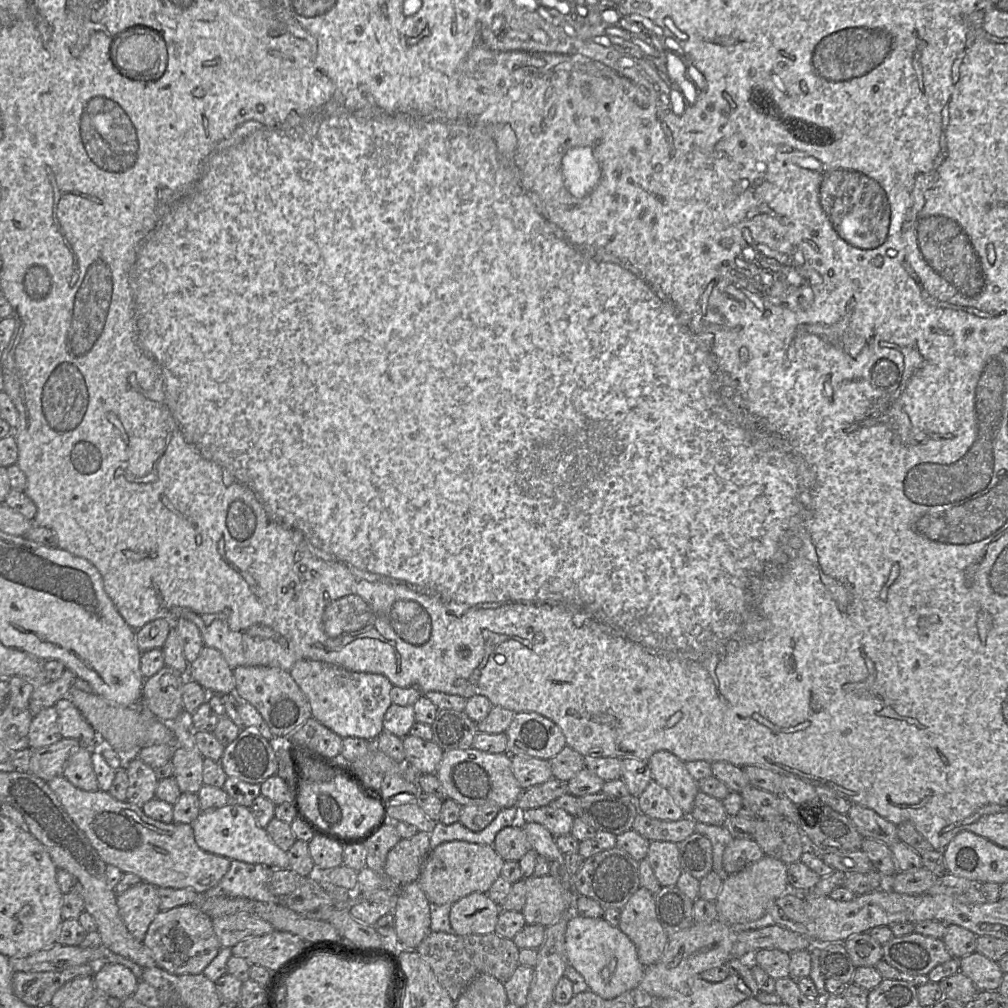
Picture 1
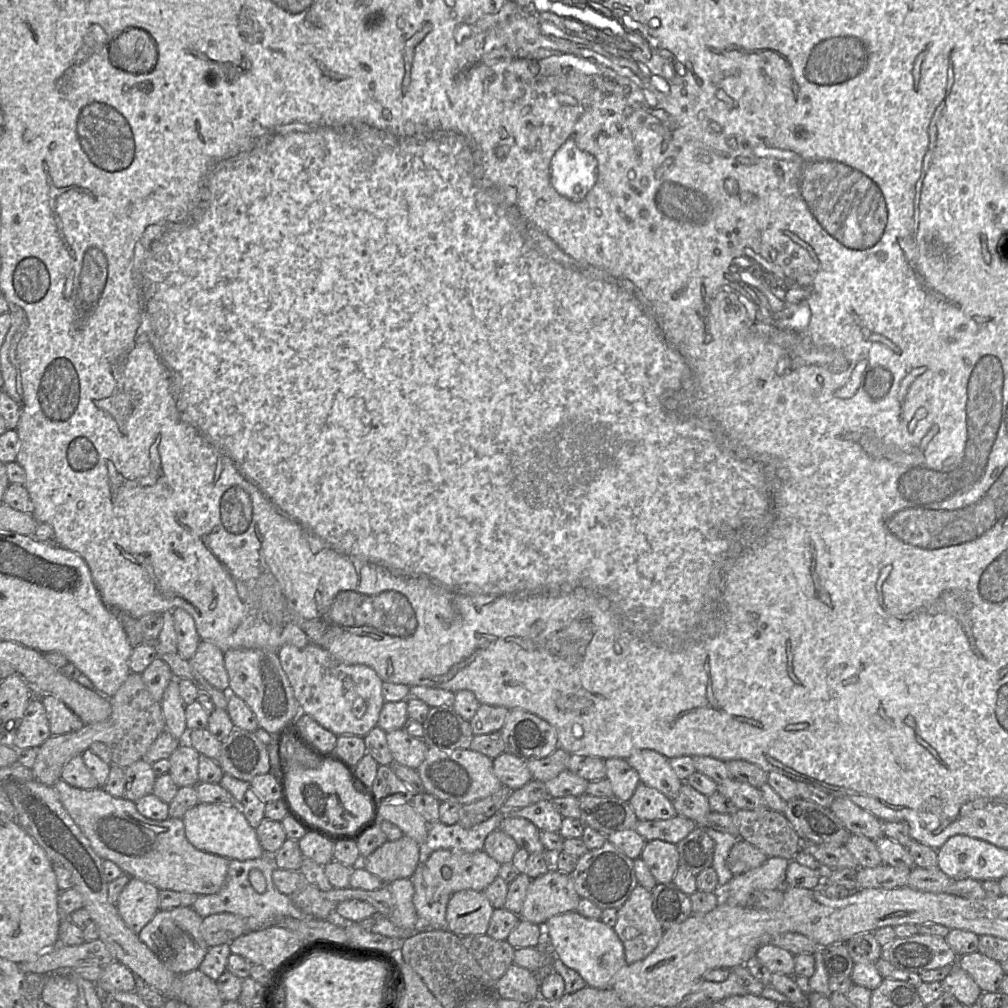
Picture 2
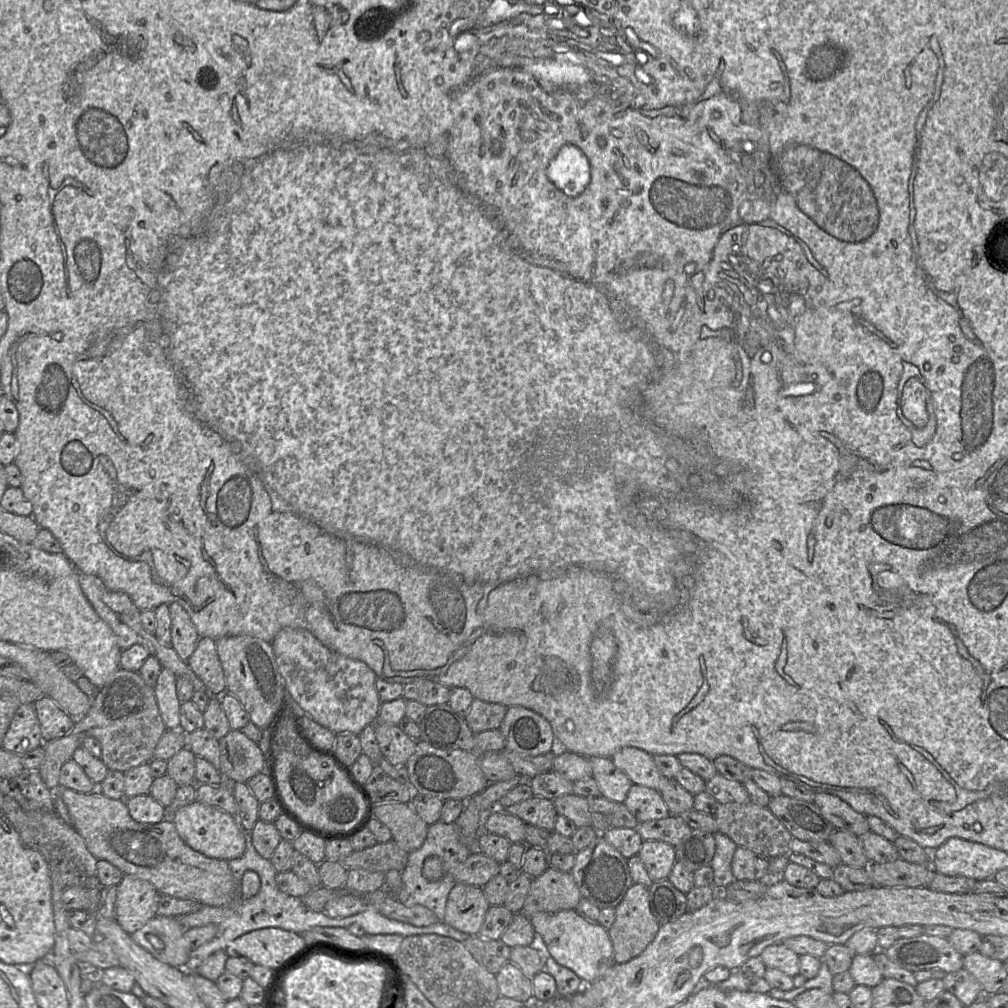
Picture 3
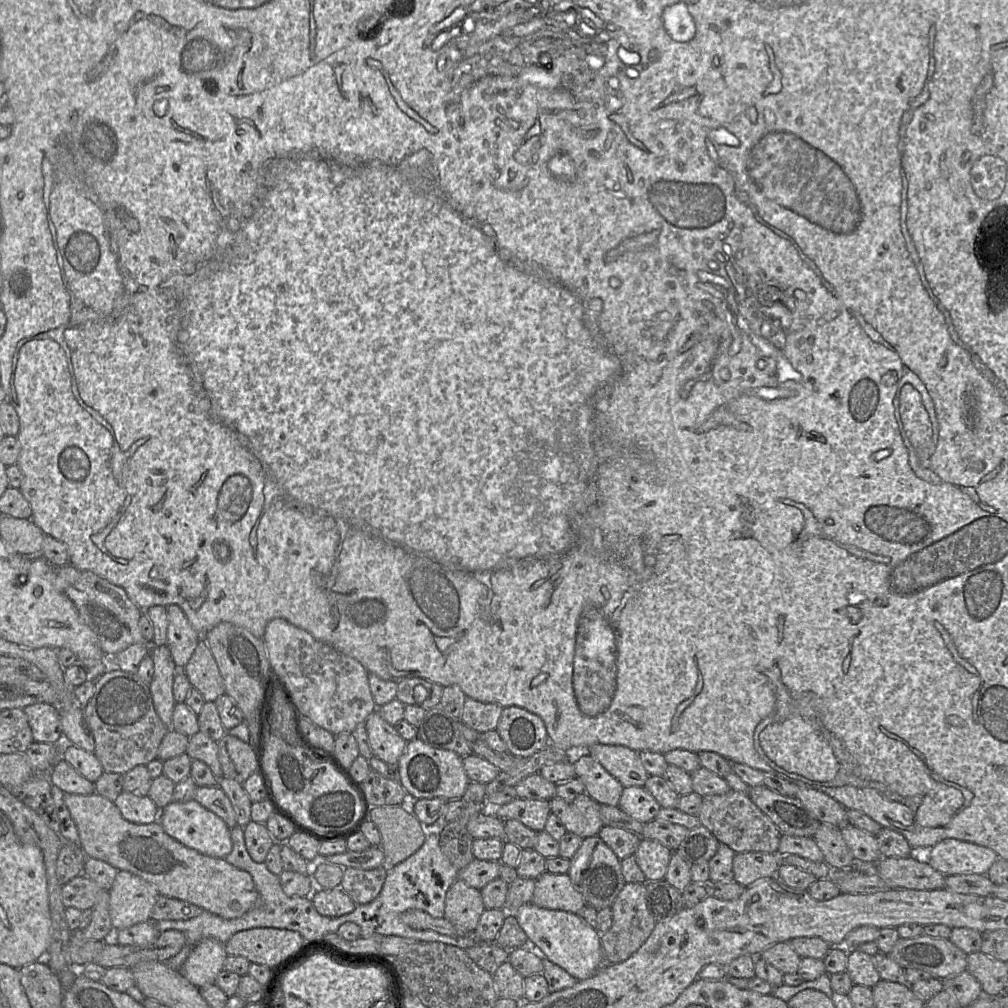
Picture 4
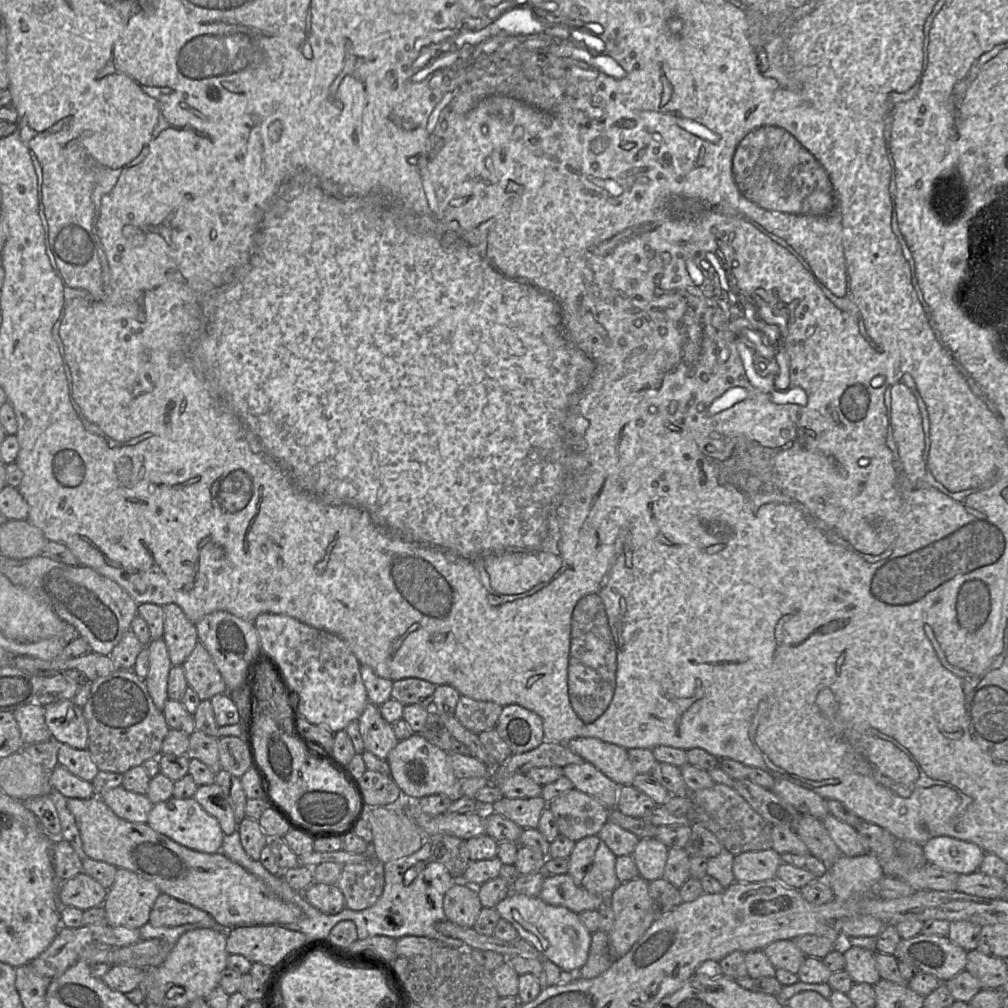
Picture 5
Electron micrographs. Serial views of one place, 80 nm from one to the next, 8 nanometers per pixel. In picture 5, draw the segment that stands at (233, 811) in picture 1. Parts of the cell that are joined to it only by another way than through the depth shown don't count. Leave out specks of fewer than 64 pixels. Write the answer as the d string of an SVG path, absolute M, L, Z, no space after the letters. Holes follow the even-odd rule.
M194 798L170 799L154 804L147 820L154 831L189 849L213 854L221 851L224 833L219 822L207 813Z

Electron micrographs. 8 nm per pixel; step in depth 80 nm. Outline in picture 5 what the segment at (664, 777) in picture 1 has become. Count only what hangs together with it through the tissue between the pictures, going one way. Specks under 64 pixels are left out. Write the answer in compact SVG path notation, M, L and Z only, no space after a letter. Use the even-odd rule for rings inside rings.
M593 737L572 739L566 745L619 787L631 785L638 775L623 747Z

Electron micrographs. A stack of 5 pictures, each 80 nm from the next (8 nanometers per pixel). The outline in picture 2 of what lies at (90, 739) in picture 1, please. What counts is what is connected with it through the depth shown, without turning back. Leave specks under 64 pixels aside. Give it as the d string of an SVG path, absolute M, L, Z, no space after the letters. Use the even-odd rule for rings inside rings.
M42 695L40 700L45 707L52 736L78 731L85 725L83 721L57 697L53 695Z

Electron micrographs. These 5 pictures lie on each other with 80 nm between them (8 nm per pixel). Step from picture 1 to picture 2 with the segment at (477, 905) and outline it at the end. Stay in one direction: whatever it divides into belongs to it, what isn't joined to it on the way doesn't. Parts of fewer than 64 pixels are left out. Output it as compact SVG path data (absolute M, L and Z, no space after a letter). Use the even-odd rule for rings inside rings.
M467 889L455 892L447 904L447 929L460 937L484 935L493 910L482 891Z

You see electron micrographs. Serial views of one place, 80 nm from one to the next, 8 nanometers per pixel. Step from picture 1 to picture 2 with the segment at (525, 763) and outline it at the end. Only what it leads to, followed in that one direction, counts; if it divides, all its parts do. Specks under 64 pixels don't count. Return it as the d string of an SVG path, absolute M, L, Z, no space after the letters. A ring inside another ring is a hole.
M506 751L493 759L493 770L509 790L517 790L532 780L526 759Z

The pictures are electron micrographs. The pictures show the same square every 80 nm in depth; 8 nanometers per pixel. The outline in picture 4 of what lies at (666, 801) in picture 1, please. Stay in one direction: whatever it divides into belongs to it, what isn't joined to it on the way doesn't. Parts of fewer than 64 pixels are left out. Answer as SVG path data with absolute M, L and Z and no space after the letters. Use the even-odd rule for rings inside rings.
M641 786L624 787L618 807L644 824L654 820L661 809L657 800Z

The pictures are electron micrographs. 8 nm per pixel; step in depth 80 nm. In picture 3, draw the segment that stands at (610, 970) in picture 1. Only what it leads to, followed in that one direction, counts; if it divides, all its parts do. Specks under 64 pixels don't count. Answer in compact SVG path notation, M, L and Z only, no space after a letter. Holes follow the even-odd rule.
M574 909L557 912L537 912L529 917L538 943L544 944L549 955L560 965L569 968L590 984L601 978L613 962L613 945L606 930L599 923L587 921Z

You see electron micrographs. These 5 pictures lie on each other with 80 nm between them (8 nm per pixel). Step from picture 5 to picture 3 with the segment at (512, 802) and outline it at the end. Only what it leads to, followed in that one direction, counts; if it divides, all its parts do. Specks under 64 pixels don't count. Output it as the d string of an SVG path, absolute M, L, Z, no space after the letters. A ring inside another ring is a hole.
M536 796L509 806L503 811L518 817L526 825L544 828L550 832L554 831L558 816L552 800Z

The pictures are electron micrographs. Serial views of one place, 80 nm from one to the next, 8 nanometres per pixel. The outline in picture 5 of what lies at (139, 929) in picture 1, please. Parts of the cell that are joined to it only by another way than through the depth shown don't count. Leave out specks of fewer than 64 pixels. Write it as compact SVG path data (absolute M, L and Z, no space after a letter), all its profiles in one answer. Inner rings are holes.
M118 868L102 905L107 923L140 929L148 923L153 905L161 893L155 883L127 869Z

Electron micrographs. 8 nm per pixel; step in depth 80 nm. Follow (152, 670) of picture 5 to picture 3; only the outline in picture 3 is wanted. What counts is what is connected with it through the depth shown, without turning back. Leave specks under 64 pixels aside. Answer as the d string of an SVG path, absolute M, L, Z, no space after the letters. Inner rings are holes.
M163 668L153 688L162 721L168 730L180 729L180 705L176 692L177 677Z

